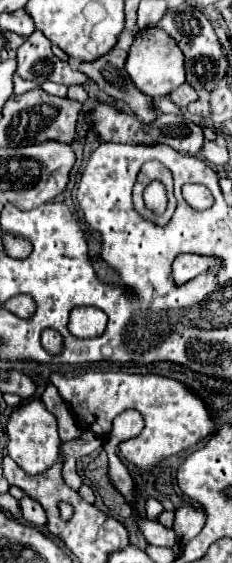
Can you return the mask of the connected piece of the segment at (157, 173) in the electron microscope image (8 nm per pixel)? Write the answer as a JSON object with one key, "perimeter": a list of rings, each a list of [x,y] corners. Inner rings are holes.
{"perimeter":[[[146,161],[146,163],[142,165],[142,169],[140,169],[140,173],[138,173],[133,187],[132,201],[134,201],[136,211],[138,211],[146,221],[150,221],[150,223],[154,223],[154,225],[164,225],[164,223],[168,223],[177,207],[177,200],[174,196],[173,189],[173,177],[170,169],[164,167],[160,161]],[[152,179],[160,179],[160,181],[166,185],[168,205],[164,215],[154,215],[153,212],[146,208],[143,201],[143,191]]]}

